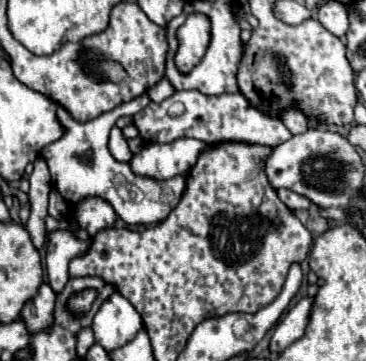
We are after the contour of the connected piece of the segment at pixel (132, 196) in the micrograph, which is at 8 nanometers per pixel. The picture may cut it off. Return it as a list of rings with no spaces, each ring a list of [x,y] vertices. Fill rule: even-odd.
[[[142,94],[84,124],[76,122],[66,108],[58,106],[58,118],[66,128],[66,134],[60,140],[46,146],[46,150],[42,150],[42,158],[48,164],[52,186],[62,194],[62,198],[68,204],[76,206],[86,198],[98,196],[106,200],[126,224],[158,224],[164,218],[168,218],[174,206],[178,206],[186,188],[186,180],[182,176],[174,176],[166,182],[136,176],[128,164],[116,162],[108,149],[109,134],[116,120],[124,114],[136,114],[138,110],[146,108],[148,102],[148,94]]]

